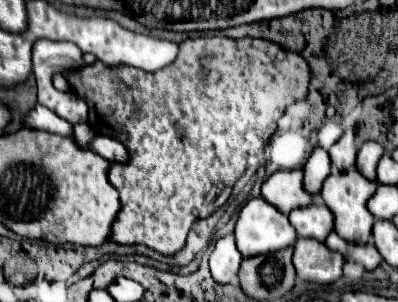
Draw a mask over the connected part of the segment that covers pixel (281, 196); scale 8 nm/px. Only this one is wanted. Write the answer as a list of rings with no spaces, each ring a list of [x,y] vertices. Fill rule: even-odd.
[[[276,171],[262,185],[262,197],[276,205],[282,213],[290,213],[296,207],[306,207],[314,201],[314,195],[304,191],[302,171]]]

